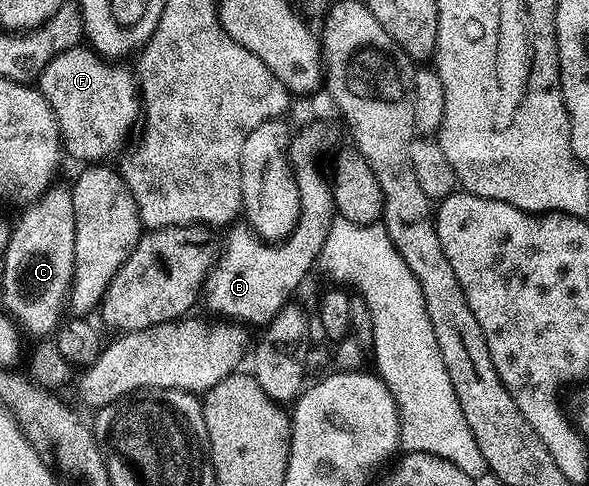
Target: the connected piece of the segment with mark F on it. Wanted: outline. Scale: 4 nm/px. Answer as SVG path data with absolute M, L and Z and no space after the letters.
M79 45L52 57L36 80L37 90L48 101L52 113L58 122L58 134L61 146L74 159L82 161L106 161L113 151L122 147L122 142L130 135L134 126L139 126L140 116L143 114L142 96L138 90L138 80L135 72L130 71L123 64L98 54L97 51L86 45Z

